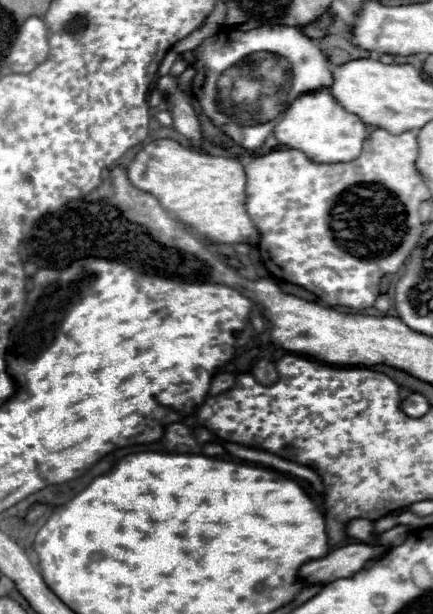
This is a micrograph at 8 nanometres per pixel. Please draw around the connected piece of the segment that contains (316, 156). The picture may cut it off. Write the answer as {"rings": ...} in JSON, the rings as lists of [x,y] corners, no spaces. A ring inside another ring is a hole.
{"rings":[[[316,90],[298,96],[288,106],[284,118],[274,126],[274,136],[280,144],[302,150],[312,162],[350,162],[362,150],[366,126],[358,116],[352,116],[350,112],[340,108],[328,92]]]}

